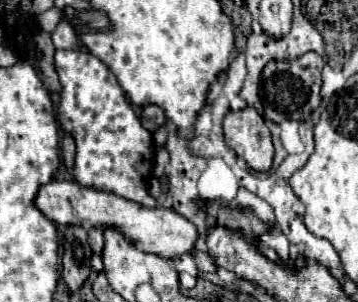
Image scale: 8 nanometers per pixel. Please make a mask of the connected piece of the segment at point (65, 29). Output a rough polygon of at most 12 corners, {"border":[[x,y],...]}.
{"border":[[67,20],[57,24],[53,44],[61,50],[81,48]]}

